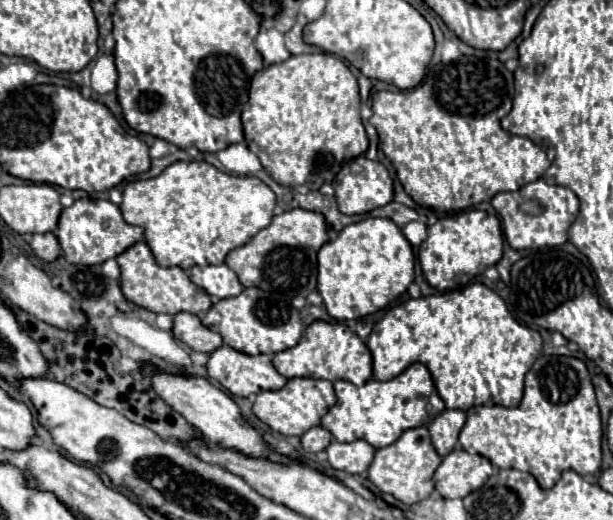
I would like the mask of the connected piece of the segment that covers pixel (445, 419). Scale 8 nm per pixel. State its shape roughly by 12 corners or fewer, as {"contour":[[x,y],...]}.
{"contour":[[444,410],[430,422],[432,446],[444,458],[456,446],[466,412]]}

